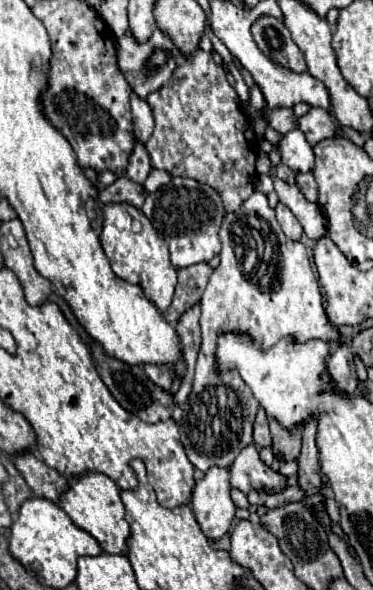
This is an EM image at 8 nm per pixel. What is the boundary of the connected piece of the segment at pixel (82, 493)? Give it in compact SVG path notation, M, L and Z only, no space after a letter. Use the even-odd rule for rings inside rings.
M88 473L80 479L70 479L68 493L62 495L62 509L68 517L84 531L88 531L102 547L106 555L126 555L128 553L128 539L130 539L130 525L124 515L124 503L120 499L120 489L112 479L100 473Z

